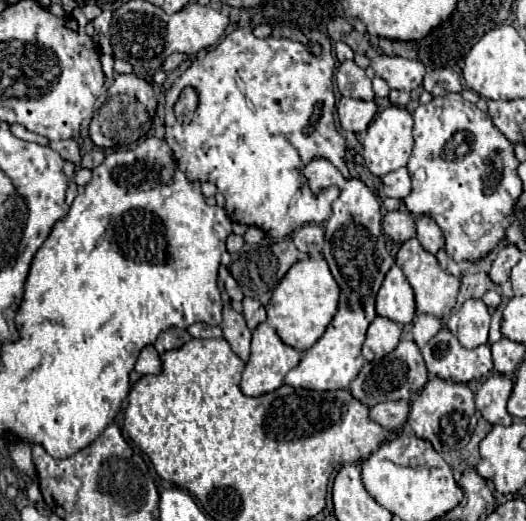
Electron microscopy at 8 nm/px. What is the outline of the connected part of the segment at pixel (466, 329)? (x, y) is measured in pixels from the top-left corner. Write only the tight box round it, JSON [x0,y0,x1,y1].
[446,299,490,349]

